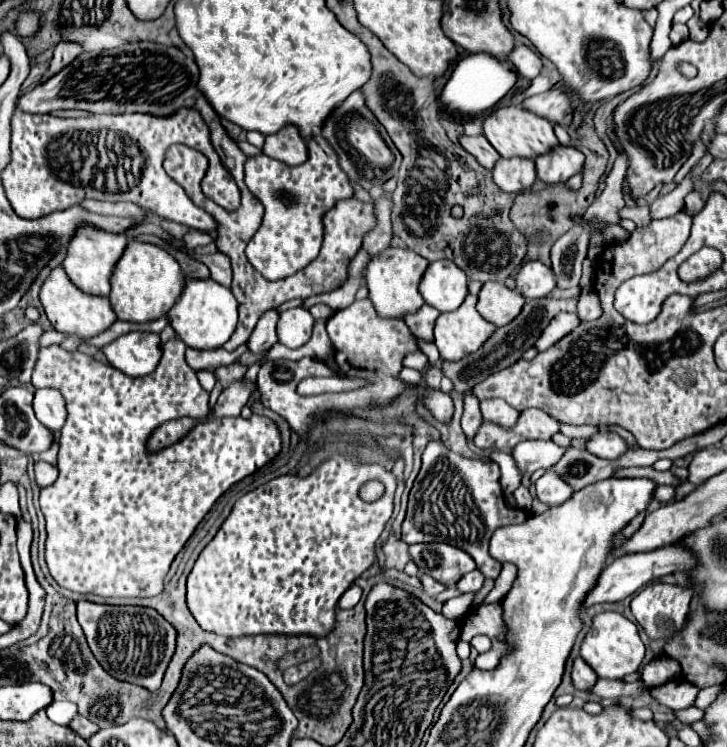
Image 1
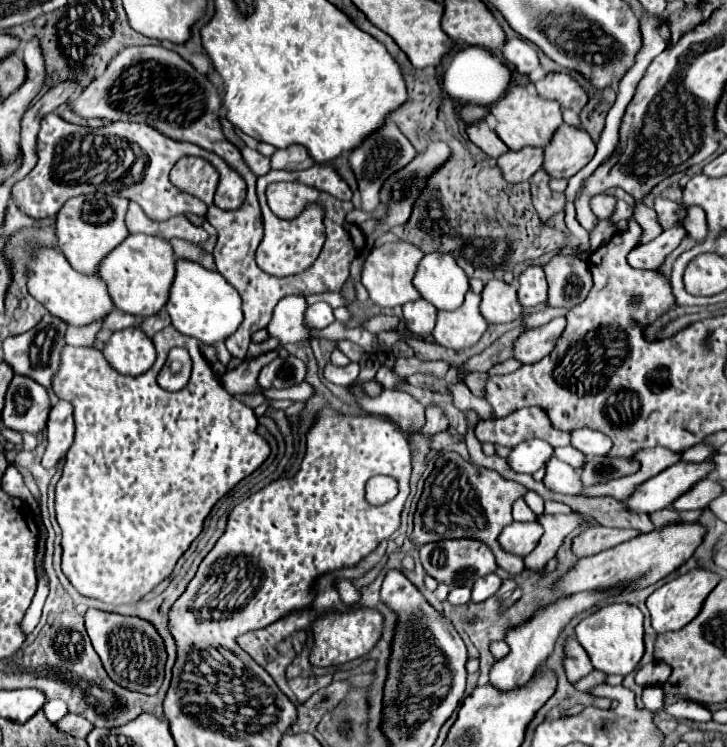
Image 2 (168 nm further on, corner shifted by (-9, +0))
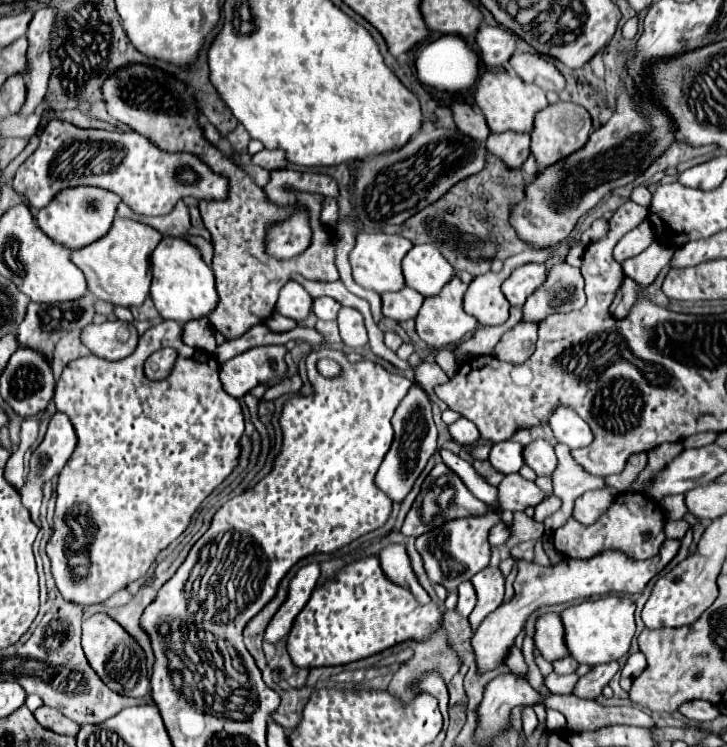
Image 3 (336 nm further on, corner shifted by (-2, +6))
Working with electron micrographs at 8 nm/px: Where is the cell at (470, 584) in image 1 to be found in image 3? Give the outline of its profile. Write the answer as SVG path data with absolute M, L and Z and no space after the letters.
M487 565L483 571L479 571L471 579L471 583L473 583L475 591L477 591L477 607L469 615L469 623L471 623L473 633L475 633L475 629L479 627L479 623L491 611L495 611L503 603L503 583L505 583L505 577L499 571L499 567Z

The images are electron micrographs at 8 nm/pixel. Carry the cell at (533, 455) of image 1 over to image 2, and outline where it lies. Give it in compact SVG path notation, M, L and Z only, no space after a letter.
M528 439L510 451L508 463L514 471L532 475L534 471L546 467L548 459L552 459L552 453L554 453L552 445L540 439Z

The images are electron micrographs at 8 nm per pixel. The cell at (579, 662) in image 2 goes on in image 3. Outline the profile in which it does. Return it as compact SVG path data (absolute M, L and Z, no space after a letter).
M545 613L535 621L535 647L547 661L563 659L569 655L565 647L565 631L557 613Z

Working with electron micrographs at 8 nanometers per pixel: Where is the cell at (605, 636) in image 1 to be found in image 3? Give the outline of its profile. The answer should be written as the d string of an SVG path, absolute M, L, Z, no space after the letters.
M601 597L597 601L583 601L561 611L561 621L565 629L565 647L569 647L569 657L585 665L601 665L617 661L629 653L629 643L635 633L635 603L627 597Z

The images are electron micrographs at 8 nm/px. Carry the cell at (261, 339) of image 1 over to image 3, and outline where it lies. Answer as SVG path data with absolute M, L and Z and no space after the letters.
M289 281L279 293L279 301L277 301L275 311L285 315L285 317L295 319L297 323L301 323L301 321L307 319L311 303L313 303L313 299L305 291L305 287L295 283L295 281Z

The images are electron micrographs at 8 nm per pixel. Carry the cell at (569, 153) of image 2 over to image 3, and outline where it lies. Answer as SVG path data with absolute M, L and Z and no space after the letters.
M559 101L559 103L547 105L535 117L535 125L531 131L531 153L535 155L535 159L541 167L549 167L555 161L581 149L589 139L589 131L591 131L591 117L581 105L569 103L569 101Z

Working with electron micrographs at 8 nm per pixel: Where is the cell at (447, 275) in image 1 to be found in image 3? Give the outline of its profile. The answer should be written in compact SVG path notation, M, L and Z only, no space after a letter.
M415 245L403 259L403 275L407 287L431 297L451 281L455 271L435 245Z

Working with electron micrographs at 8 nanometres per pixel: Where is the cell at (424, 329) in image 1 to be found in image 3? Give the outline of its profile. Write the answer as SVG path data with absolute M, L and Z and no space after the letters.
M403 287L401 291L395 293L381 293L381 301L385 317L395 321L407 321L417 317L423 303L423 295L409 287Z

